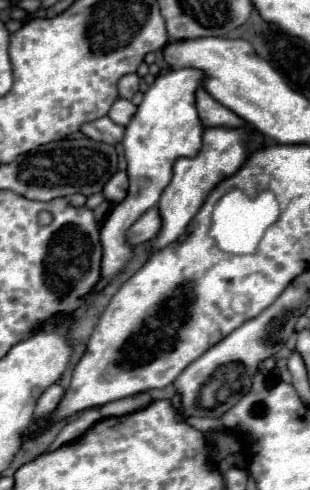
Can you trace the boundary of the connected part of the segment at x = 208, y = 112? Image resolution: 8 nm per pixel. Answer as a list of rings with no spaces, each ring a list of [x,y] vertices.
[[[196,90],[196,108],[198,108],[198,116],[202,120],[204,126],[230,126],[230,128],[238,128],[238,126],[246,126],[246,122],[242,118],[238,118],[232,110],[228,110],[226,106],[218,104],[206,90]]]

